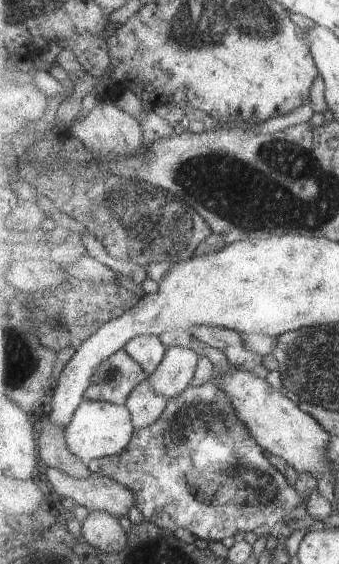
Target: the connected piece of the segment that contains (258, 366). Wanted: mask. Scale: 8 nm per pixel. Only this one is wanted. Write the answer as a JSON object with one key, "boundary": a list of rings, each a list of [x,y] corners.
{"boundary":[[[202,325],[202,327],[194,327],[194,331],[190,333],[194,339],[197,339],[205,345],[216,347],[222,351],[228,362],[234,367],[246,369],[254,375],[258,375],[260,379],[265,379],[268,375],[268,369],[264,367],[263,355],[256,355],[252,351],[246,351],[242,334],[228,328]]]}

